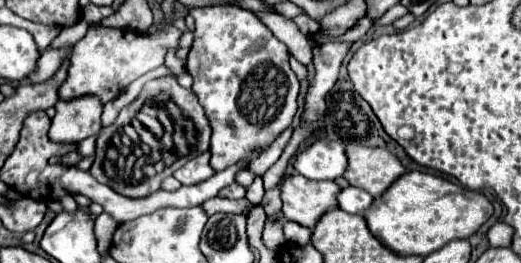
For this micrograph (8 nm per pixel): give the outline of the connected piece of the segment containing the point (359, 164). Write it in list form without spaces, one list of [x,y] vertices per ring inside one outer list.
[[[347,145],[345,155],[349,165],[343,177],[349,185],[361,187],[373,197],[379,197],[401,173],[405,173],[399,159],[387,149]]]

